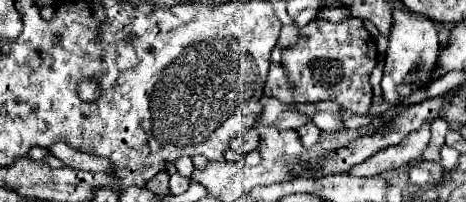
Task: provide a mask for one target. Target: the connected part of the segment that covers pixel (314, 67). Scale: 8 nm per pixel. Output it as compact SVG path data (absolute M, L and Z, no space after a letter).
M351 17L341 23L311 21L300 29L297 43L283 49L281 65L293 87L295 103L333 101L357 115L365 115L371 107L369 75L377 65L377 45L359 19Z

